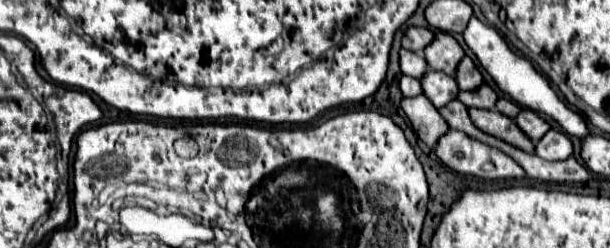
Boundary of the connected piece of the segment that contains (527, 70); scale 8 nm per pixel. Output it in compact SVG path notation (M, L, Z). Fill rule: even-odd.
M475 16L469 20L465 32L463 32L463 38L465 38L465 44L469 46L469 50L477 56L479 64L487 70L487 74L493 78L493 82L505 92L509 94L519 106L523 108L529 108L533 112L539 112L547 118L551 118L553 122L557 122L563 132L567 134L573 134L573 136L579 136L579 138L585 138L589 132L587 132L587 126L583 122L583 118L571 110L557 94L555 90L549 86L547 78L543 78L535 68L533 64L523 58L523 56L517 56L515 52L509 50L507 42L503 40L503 36L493 28L493 26L487 26L483 22L479 22Z

